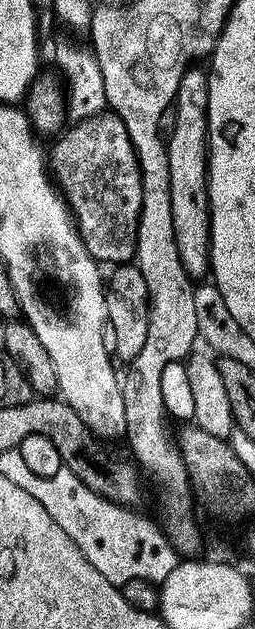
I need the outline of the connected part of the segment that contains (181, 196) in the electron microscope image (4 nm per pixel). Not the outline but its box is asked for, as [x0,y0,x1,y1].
[168,67,211,233]

